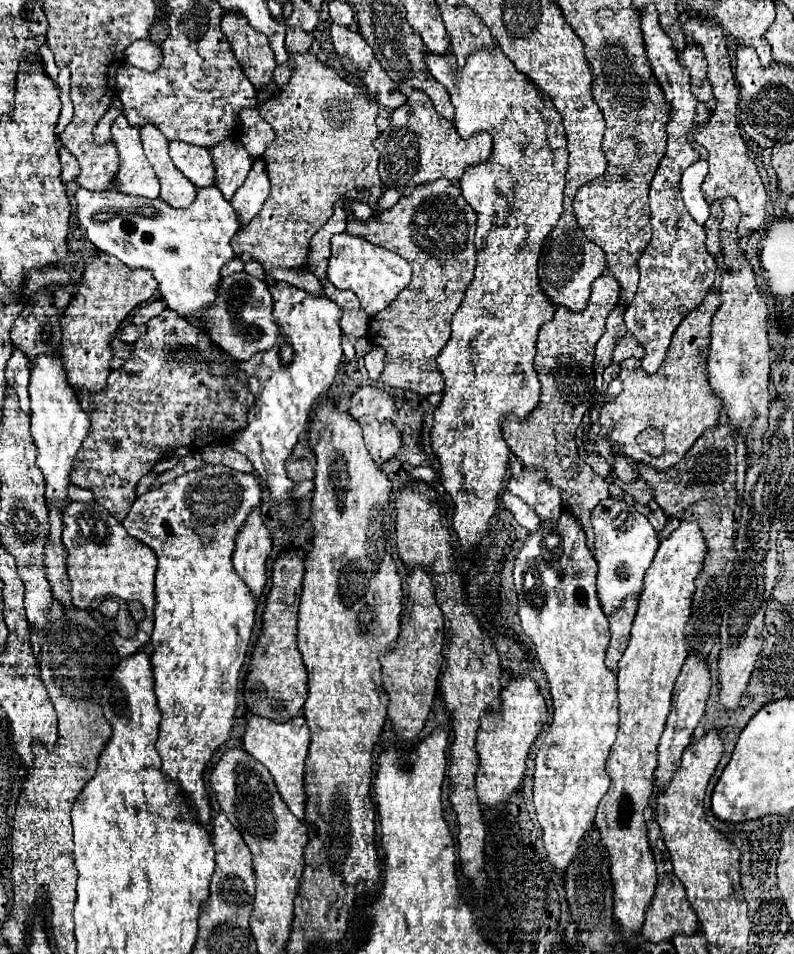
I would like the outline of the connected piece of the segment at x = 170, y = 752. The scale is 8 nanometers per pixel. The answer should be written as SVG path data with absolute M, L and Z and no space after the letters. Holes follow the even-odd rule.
M190 471L174 481L140 495L126 519L122 521L128 535L148 545L158 555L158 571L156 571L156 625L152 633L152 667L154 667L154 691L158 699L158 707L162 711L160 737L158 737L158 753L162 757L162 775L166 775L172 783L180 787L180 793L188 797L188 805L194 811L194 817L200 825L208 825L212 819L210 795L204 785L204 769L212 759L214 751L218 751L228 739L234 725L234 713L238 709L238 681L240 669L246 659L246 649L250 643L252 627L254 627L254 597L248 593L246 585L236 577L232 569L232 553L236 543L236 533L246 523L246 517L260 505L260 483L254 475L234 473L232 489L230 485L220 487L218 491L206 493L206 489L198 483L198 473ZM190 501L202 503L198 507L188 505ZM226 507L222 515L216 511Z

